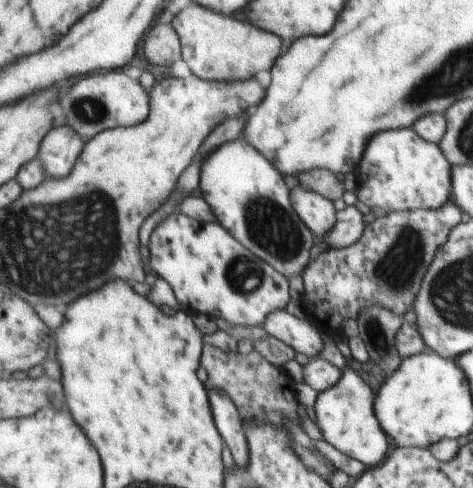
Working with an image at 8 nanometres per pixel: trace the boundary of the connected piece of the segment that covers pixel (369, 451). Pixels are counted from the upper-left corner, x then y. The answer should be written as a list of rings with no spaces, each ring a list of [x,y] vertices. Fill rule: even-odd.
[[[340,337],[336,338],[334,342],[344,358],[344,367],[341,369],[342,377],[332,389],[318,395],[314,406],[317,414],[317,426],[325,441],[335,447],[338,452],[362,463],[364,468],[375,468],[388,450],[386,434],[382,432],[382,428],[378,426],[378,420],[374,416],[372,392],[358,378],[358,374],[348,368],[351,366],[352,359],[349,347]]]

